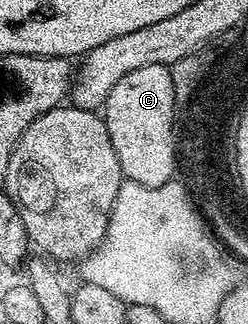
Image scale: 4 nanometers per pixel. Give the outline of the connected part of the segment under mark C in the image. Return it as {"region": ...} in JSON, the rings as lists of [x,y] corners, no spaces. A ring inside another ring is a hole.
{"region":[[[165,65],[137,67],[137,71],[129,71],[129,75],[125,75],[125,79],[121,79],[117,87],[113,87],[113,91],[109,91],[107,101],[101,107],[101,116],[109,131],[113,151],[117,151],[117,159],[126,180],[136,181],[150,189],[161,187],[172,180],[176,174],[174,171],[177,158],[170,144],[170,128],[175,122],[176,110],[171,70]]]}

